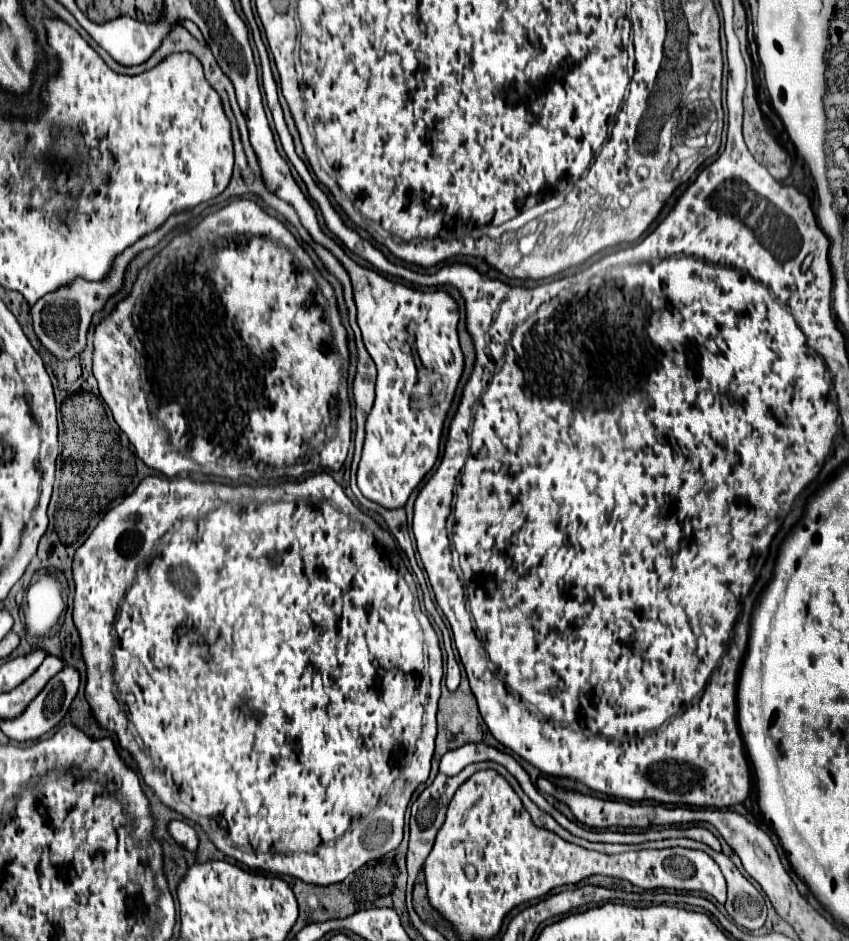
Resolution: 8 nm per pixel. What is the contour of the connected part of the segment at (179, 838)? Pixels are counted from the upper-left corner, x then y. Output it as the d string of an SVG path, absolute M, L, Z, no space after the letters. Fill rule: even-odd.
M172 819L172 821L168 823L168 833L170 833L172 839L174 839L178 845L182 845L184 849L188 849L188 851L196 851L196 847L198 847L196 831L194 831L190 825L186 825L184 821L176 821L176 819Z

